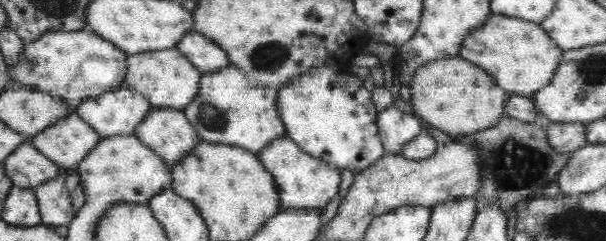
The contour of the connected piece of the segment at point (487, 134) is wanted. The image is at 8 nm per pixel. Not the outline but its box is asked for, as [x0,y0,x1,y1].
[453,116,571,214]

